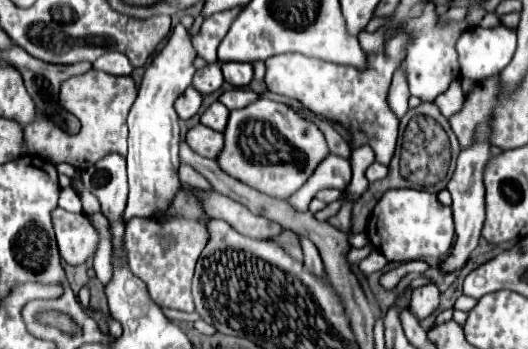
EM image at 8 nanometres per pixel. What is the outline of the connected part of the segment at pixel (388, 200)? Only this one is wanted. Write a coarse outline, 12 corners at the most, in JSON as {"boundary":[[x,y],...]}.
{"boundary":[[388,189],[366,235],[388,261],[444,259],[452,209]]}

